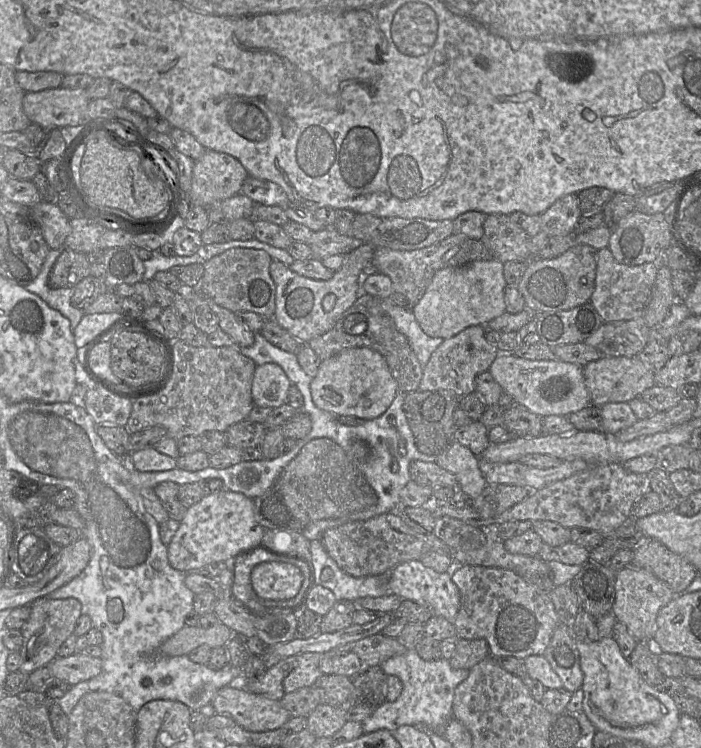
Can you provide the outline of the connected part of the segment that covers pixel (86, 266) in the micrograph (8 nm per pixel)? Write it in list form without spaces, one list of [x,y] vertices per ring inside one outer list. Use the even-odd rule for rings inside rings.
[[[63,248],[48,278],[53,288],[74,287],[90,275],[90,264],[86,254]]]

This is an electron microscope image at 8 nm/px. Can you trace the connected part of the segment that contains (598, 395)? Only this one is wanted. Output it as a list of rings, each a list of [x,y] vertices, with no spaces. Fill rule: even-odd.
[[[638,356],[602,357],[583,367],[586,387],[594,406],[602,407],[607,403],[629,403],[647,389],[656,385],[655,372],[649,369]]]

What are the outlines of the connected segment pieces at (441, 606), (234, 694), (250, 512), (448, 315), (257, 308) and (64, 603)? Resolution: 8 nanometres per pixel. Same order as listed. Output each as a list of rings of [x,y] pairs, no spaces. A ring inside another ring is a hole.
[[[411,560],[397,565],[388,575],[389,591],[402,600],[411,600],[428,607],[434,616],[441,616],[454,623],[460,608],[460,593],[451,579],[451,573],[438,573],[421,562]]]
[[[225,686],[219,689],[212,706],[216,714],[231,717],[251,732],[278,729],[291,718],[280,700],[252,693],[245,688]]]
[[[222,489],[190,506],[168,545],[170,565],[182,572],[200,573],[205,566],[249,555],[261,546],[264,528],[256,520],[254,502],[242,493]]]
[[[496,259],[437,271],[422,298],[412,307],[421,329],[430,337],[448,340],[471,326],[485,326],[506,312],[504,264]]]
[[[232,248],[204,262],[203,276],[197,290],[219,306],[233,313],[254,312],[273,319],[276,309],[276,287],[270,274],[270,255],[261,249]]]
[[[42,597],[30,604],[30,617],[22,626],[23,643],[20,649],[19,671],[30,674],[38,668],[49,665],[57,658],[58,650],[74,632],[75,625],[82,615],[82,605],[75,598],[52,599]]]

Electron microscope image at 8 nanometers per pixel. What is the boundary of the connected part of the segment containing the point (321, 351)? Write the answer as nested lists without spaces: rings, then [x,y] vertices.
[[[361,294],[354,304],[343,313],[336,325],[308,342],[309,347],[323,361],[344,349],[368,347],[379,352],[385,359],[391,374],[398,383],[402,393],[419,390],[423,368],[411,349],[407,338],[398,331],[393,319],[383,308],[383,300]]]

